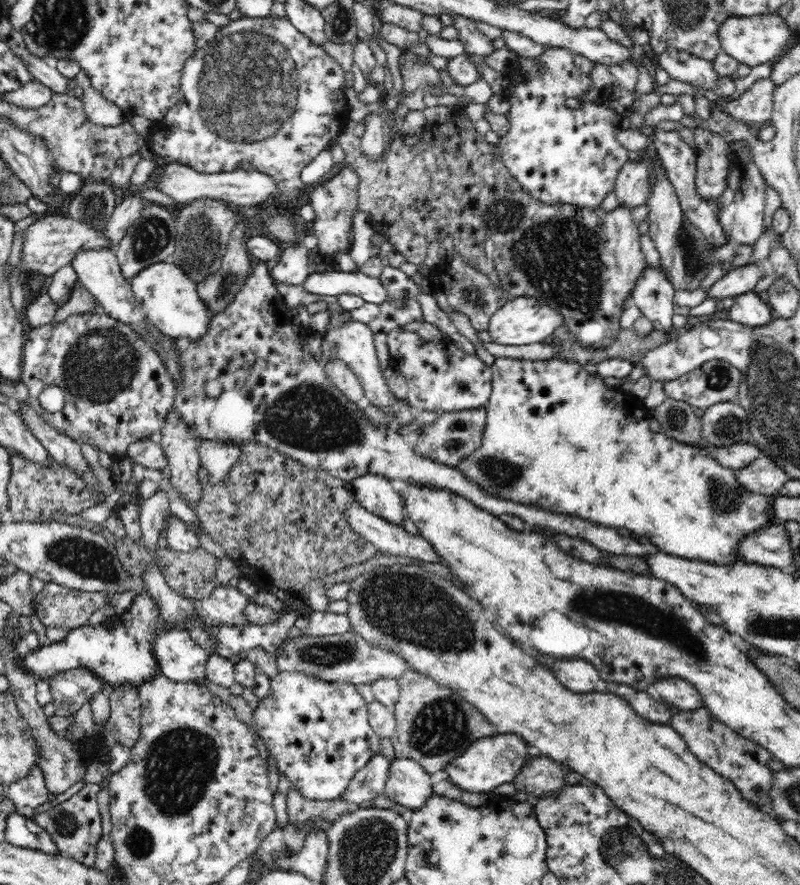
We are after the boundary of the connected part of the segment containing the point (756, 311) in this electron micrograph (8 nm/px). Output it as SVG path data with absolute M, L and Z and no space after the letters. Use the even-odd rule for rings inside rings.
M756 292L740 294L733 298L725 310L729 320L749 327L764 326L770 322L769 304L764 303Z

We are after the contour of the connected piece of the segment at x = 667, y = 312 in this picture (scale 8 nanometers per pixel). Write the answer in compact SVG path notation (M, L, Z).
M647 265L642 276L638 278L632 287L630 304L635 305L642 313L642 316L652 322L654 329L669 331L673 327L674 303L672 303L672 297L674 292L675 288L666 280L659 267Z

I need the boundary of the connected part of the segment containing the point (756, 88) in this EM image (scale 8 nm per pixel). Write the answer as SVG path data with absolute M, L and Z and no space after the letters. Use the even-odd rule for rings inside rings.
M770 79L757 80L735 99L719 95L709 105L710 112L722 111L729 114L748 128L755 128L755 138L760 139L759 131L771 123L773 94L775 86Z

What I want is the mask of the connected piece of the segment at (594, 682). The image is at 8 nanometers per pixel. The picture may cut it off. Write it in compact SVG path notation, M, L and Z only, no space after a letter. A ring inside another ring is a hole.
M558 658L550 669L562 686L575 693L608 693L606 682L600 679L594 665L584 659Z

